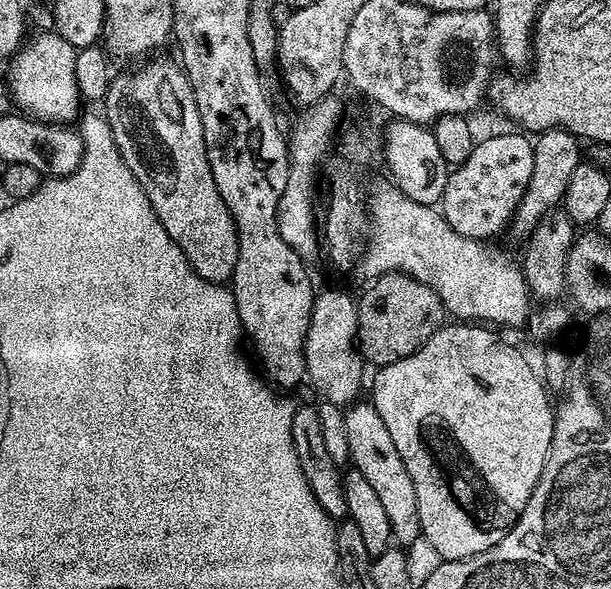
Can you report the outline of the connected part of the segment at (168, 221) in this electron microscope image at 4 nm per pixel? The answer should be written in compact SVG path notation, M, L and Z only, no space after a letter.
M159 58L145 61L139 67L141 70L137 72L136 78L113 77L110 92L102 103L102 113L114 132L114 144L118 144L122 160L126 160L126 168L130 168L130 172L134 172L134 180L142 184L158 220L162 220L162 228L170 232L170 240L182 248L186 260L194 272L198 272L198 276L224 284L231 279L234 264L238 264L240 236L236 232L236 221L230 216L210 172L202 116L198 112L188 76L175 61L172 63Z

